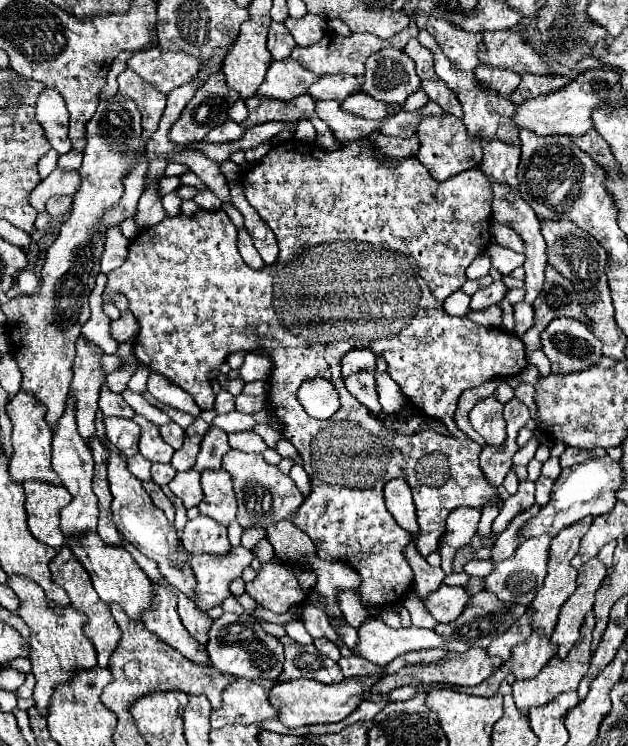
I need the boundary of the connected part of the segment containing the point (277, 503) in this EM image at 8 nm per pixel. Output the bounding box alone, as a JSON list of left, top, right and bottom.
[223,449,305,529]

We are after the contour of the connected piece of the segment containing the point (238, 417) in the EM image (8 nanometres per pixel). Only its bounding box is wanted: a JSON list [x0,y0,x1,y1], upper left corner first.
[213,413,255,433]

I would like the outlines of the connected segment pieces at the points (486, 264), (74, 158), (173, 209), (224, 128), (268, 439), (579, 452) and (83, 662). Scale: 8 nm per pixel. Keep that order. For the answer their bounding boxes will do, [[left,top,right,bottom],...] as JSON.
[[467,253,491,279],[58,151,83,170],[163,191,181,217],[203,119,243,143],[253,425,281,447],[559,447,607,469],[7,577,97,717]]

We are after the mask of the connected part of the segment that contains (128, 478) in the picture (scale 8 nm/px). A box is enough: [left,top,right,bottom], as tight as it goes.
[107,451,195,601]

